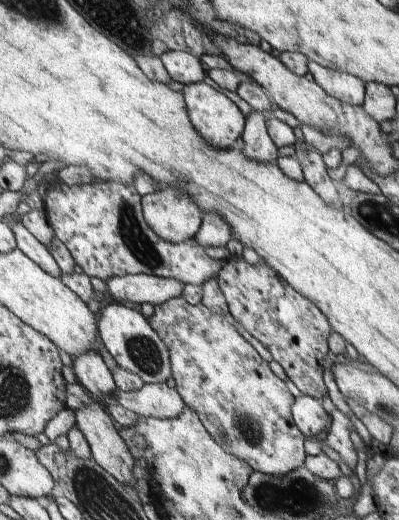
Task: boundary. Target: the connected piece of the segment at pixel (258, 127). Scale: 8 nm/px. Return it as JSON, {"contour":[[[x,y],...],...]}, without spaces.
{"contour":[[[252,111],[246,116],[241,138],[244,141],[242,152],[248,158],[261,163],[269,163],[279,158],[278,149],[269,137],[265,116],[260,111]]]}

